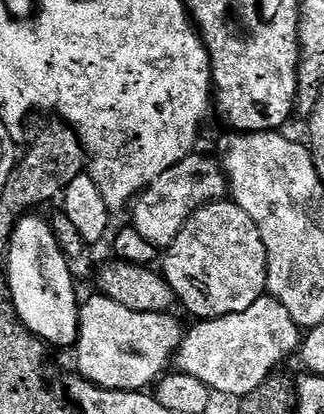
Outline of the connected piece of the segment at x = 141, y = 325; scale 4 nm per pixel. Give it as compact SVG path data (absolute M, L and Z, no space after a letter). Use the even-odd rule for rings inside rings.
M100 292L94 294L94 298L89 298L86 302L84 299L81 306L81 333L77 335L75 343L76 369L83 378L105 389L144 391L152 387L170 369L181 346L183 329L181 330L180 320L172 318L174 315L169 312L135 312L131 308L123 308L123 304L106 298Z

